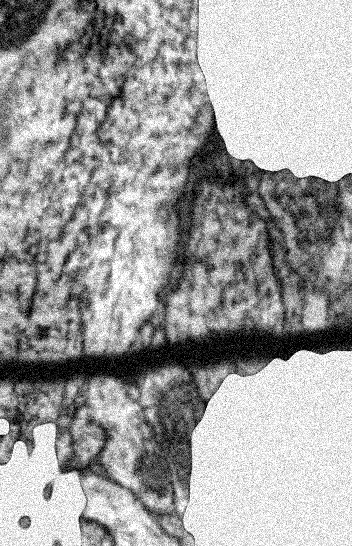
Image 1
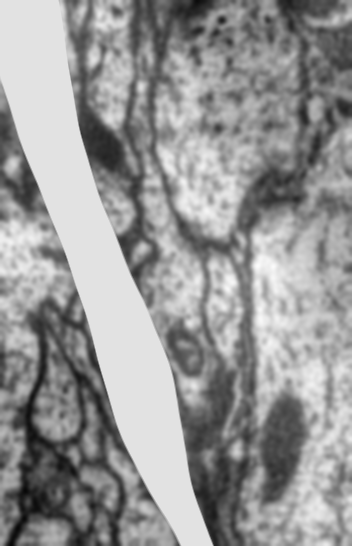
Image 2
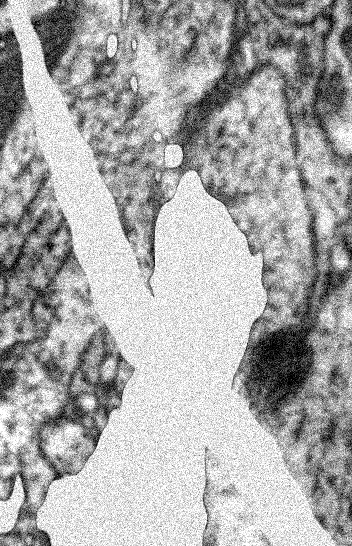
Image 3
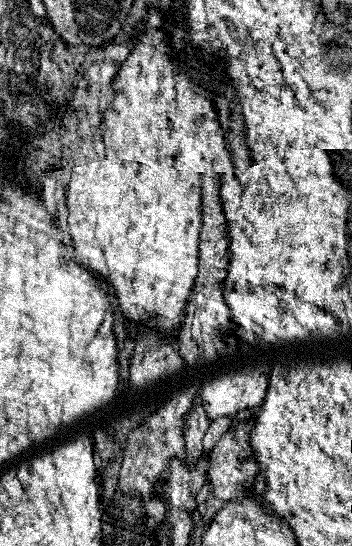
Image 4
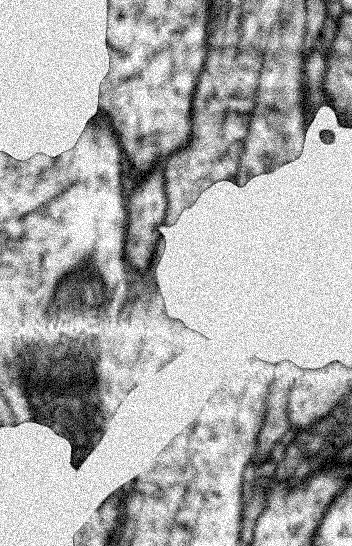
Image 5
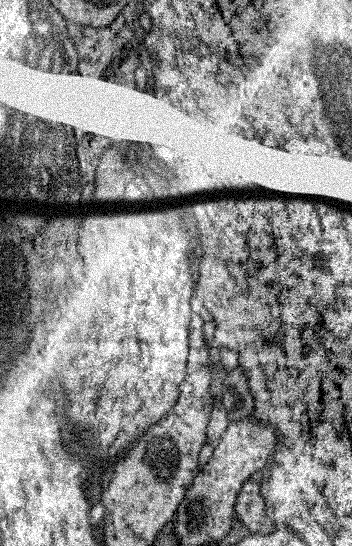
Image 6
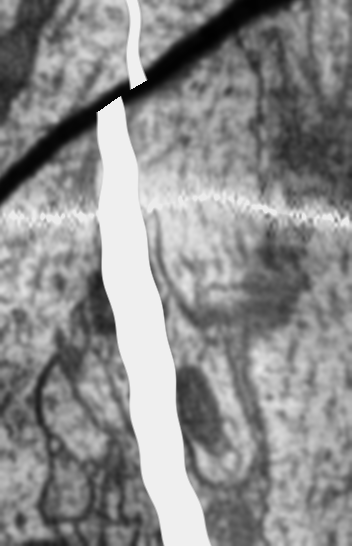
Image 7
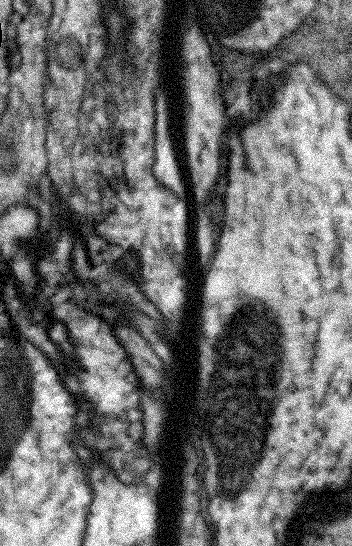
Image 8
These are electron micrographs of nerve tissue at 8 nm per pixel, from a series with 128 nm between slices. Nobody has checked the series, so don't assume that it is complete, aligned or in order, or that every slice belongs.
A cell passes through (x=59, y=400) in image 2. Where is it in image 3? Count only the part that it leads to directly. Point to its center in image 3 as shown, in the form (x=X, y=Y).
(x=74, y=451)

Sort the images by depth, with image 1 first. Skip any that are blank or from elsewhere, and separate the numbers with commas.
1, 6, 3, 7, 4, 2, 8, 5

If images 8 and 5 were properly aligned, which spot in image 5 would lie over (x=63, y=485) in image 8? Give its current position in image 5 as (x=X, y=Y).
(x=333, y=511)

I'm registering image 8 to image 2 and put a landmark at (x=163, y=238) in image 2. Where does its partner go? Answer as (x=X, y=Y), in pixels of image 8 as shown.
(x=174, y=235)

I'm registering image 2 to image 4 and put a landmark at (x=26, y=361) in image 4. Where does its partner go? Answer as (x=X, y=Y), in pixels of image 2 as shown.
(x=343, y=320)

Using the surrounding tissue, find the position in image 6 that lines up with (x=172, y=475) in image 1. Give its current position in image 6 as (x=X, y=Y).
(x=173, y=524)

